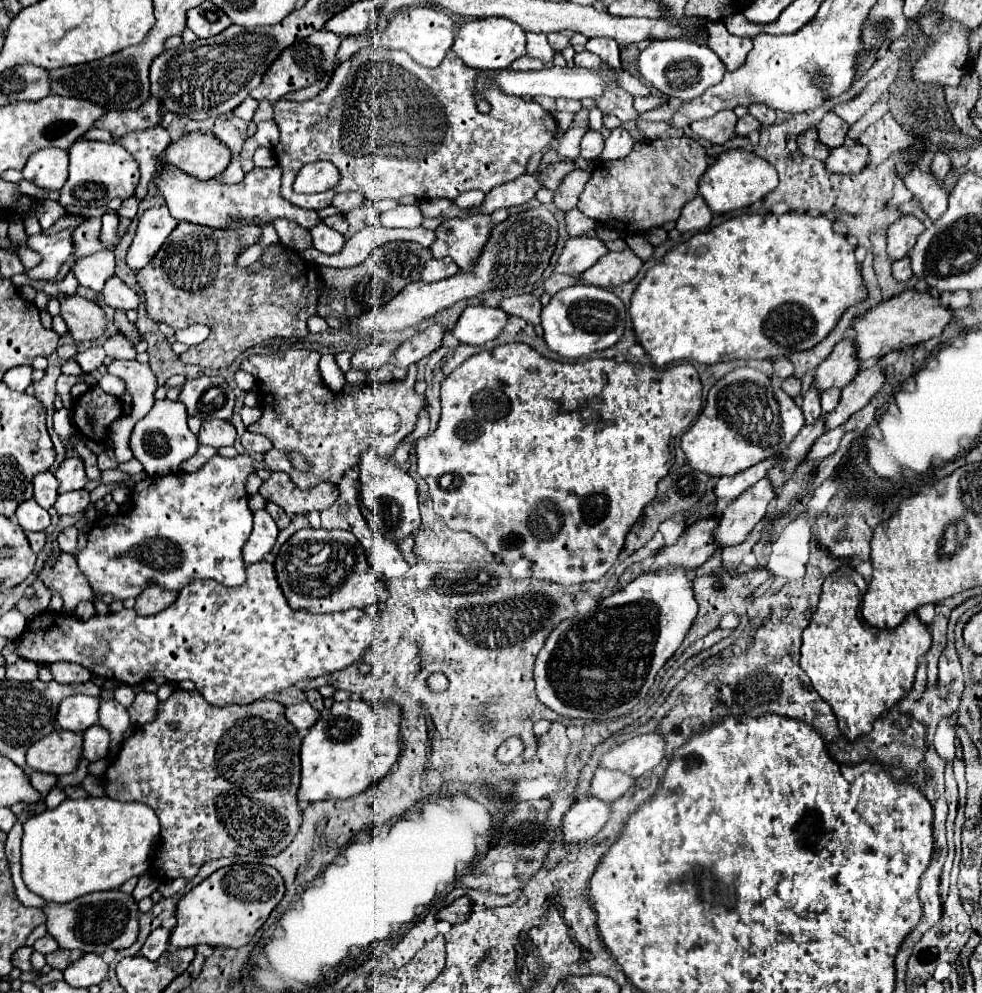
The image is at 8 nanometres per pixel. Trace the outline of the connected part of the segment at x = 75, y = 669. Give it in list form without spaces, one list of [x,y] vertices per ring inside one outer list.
[[[57,662],[49,666],[53,672],[53,678],[61,684],[75,684],[75,682],[87,682],[91,678],[91,672],[85,670],[79,664],[69,664],[69,662]]]

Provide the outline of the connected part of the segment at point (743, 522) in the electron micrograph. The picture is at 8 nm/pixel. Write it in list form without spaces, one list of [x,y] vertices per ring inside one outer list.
[[[761,478],[739,498],[735,498],[727,510],[719,516],[717,528],[713,532],[715,544],[719,548],[741,544],[755,524],[765,516],[769,502],[775,498],[769,478]]]

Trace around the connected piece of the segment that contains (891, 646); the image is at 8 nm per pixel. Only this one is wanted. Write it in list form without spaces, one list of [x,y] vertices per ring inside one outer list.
[[[841,566],[835,570],[825,582],[817,610],[811,616],[809,626],[803,630],[803,644],[801,644],[801,668],[811,678],[813,688],[819,696],[831,704],[841,732],[847,736],[849,742],[859,738],[861,734],[869,734],[873,722],[885,714],[885,710],[893,708],[901,698],[905,698],[913,686],[917,658],[923,658],[931,648],[931,634],[927,626],[917,618],[917,614],[907,614],[905,622],[897,626],[897,630],[877,630],[869,626],[861,618],[861,602],[867,584],[863,576],[859,576],[851,566]]]

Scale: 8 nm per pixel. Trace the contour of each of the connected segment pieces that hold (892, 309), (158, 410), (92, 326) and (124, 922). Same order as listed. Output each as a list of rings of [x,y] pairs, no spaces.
[[[905,290],[899,296],[893,296],[889,300],[883,300],[869,312],[865,312],[855,324],[855,356],[863,368],[879,362],[887,352],[899,350],[903,346],[915,346],[921,342],[927,342],[933,336],[941,336],[943,328],[951,320],[951,310],[939,302],[939,298],[933,298],[929,292],[915,292]]]
[[[157,400],[153,408],[135,424],[131,434],[131,450],[133,456],[143,464],[149,476],[157,474],[171,474],[179,470],[179,464],[191,458],[197,452],[197,436],[187,426],[187,410],[183,402],[171,400]]]
[[[57,296],[61,302],[61,316],[65,318],[69,326],[69,334],[75,342],[83,340],[97,340],[107,330],[107,318],[105,310],[79,296]]]
[[[107,890],[105,894],[85,894],[85,898],[77,898],[65,904],[45,902],[43,912],[47,914],[47,932],[59,942],[59,948],[67,950],[103,954],[109,948],[113,950],[129,948],[139,934],[137,930],[139,908],[135,906],[133,896],[121,890]]]

